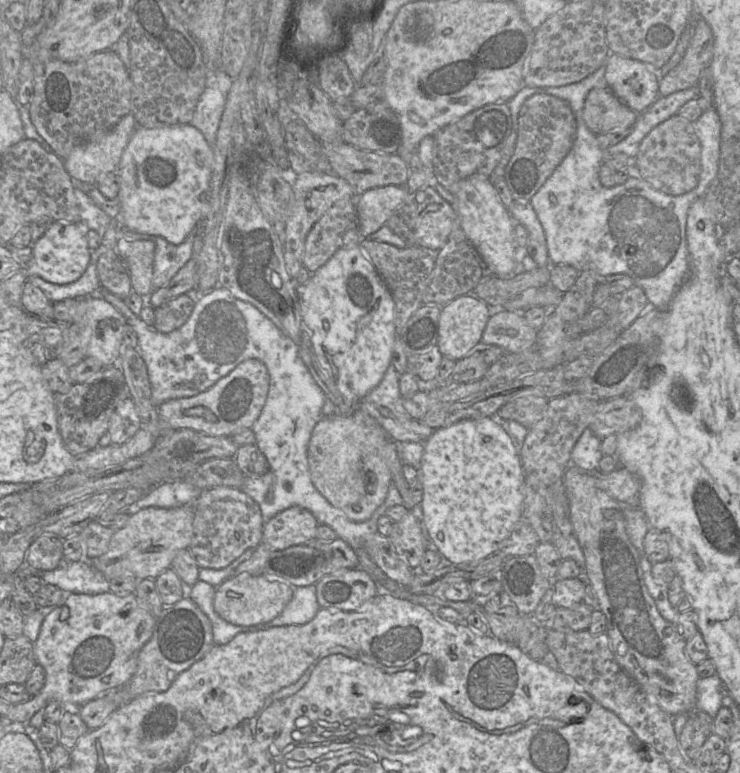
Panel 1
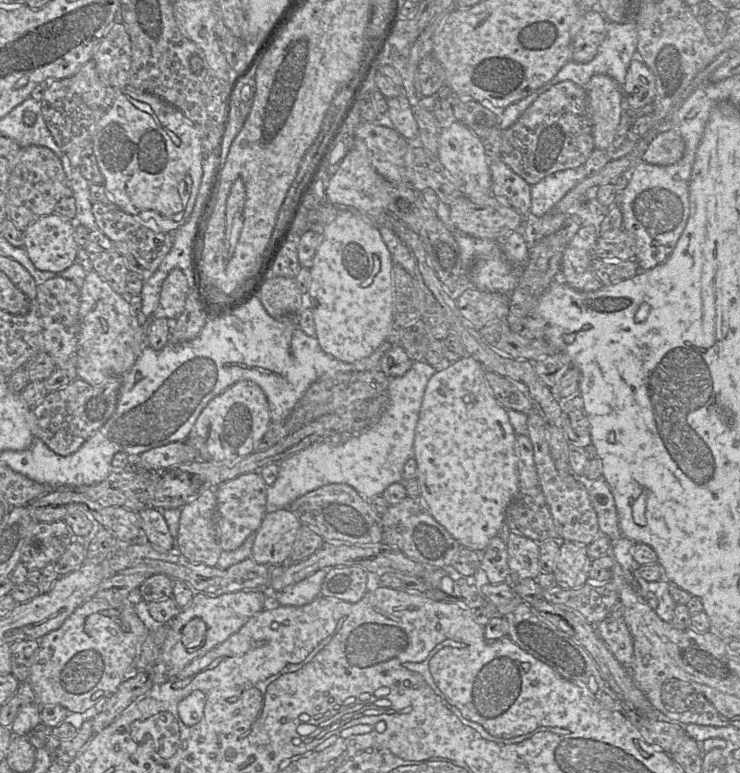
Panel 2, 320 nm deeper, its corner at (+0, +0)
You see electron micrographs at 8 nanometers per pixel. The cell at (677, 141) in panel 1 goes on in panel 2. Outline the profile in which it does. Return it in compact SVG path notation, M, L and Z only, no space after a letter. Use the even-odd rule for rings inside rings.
M672 128L660 131L642 155L648 164L669 166L679 162L685 152L683 138Z

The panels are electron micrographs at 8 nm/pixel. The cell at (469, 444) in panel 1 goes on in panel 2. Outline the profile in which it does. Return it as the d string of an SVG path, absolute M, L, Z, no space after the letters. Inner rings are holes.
M469 355L453 362L447 369L436 372L429 380L424 393L414 440L414 457L417 461L417 479L421 488L421 496L435 520L463 547L483 552L489 541L499 534L507 509L519 490L518 467L515 456L515 436L509 423L506 410L494 399L485 380L485 368Z

